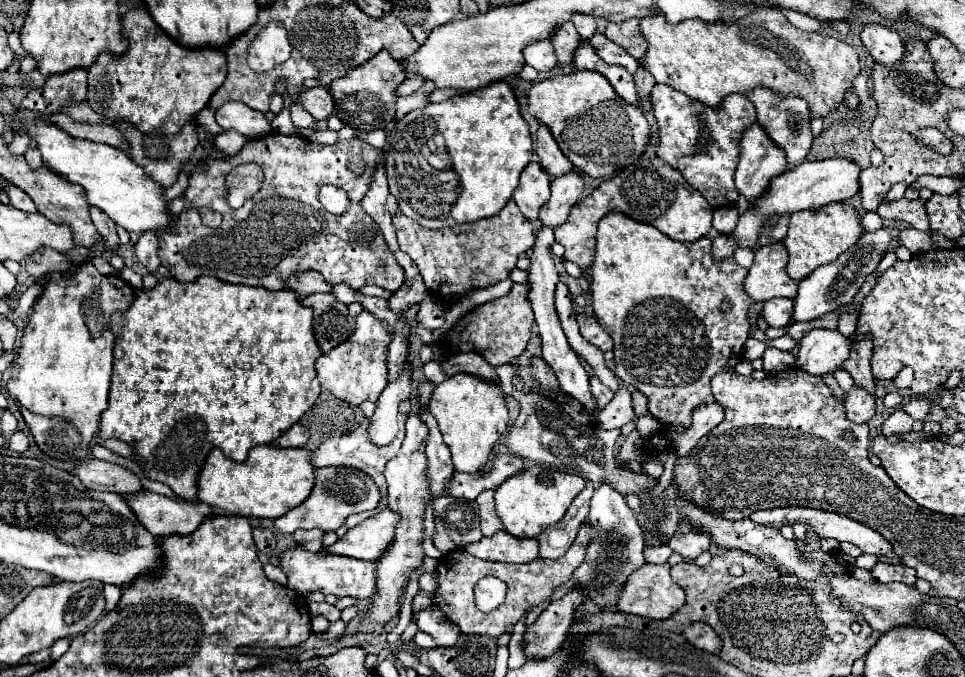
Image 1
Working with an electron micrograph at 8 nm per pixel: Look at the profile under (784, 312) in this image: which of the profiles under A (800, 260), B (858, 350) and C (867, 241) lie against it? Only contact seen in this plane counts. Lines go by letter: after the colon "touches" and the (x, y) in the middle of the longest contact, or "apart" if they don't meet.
A: apart
B: apart
C: touches (792, 311)

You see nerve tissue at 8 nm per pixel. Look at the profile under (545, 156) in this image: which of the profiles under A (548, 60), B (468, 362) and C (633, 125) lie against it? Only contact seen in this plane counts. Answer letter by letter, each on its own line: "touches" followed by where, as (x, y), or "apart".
A: apart
B: apart
C: touches (558, 145)

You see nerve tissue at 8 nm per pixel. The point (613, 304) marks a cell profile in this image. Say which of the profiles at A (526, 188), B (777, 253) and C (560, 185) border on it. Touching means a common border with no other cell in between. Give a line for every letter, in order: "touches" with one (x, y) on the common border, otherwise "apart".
A: apart
B: touches (744, 289)
C: apart

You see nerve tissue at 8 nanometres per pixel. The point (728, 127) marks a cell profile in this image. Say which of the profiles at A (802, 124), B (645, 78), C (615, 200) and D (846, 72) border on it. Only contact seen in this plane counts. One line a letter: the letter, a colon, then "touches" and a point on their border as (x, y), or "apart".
A: touches (754, 106)
B: touches (651, 90)
C: touches (685, 182)
D: touches (696, 99)

